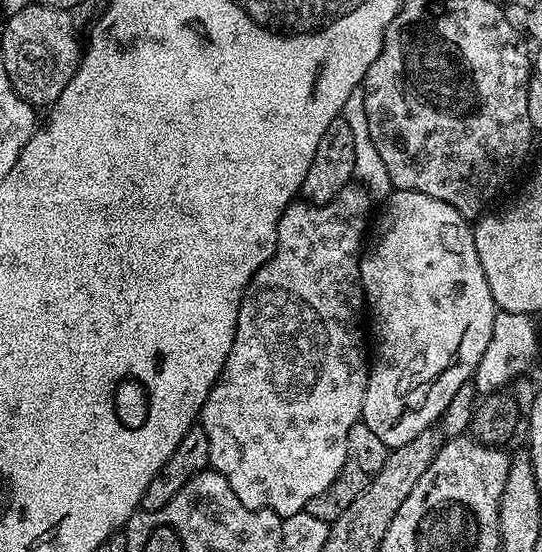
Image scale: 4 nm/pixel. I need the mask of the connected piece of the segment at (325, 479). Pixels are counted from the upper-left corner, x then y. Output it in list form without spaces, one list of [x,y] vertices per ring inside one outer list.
[[[347,186],[340,190],[327,204],[295,202],[286,207],[278,223],[276,250],[268,263],[260,266],[260,270],[256,270],[256,274],[250,279],[250,285],[242,294],[232,350],[224,362],[224,370],[220,378],[212,386],[202,407],[200,427],[208,438],[209,467],[219,472],[228,482],[228,486],[232,486],[232,494],[236,494],[236,498],[240,498],[240,502],[244,502],[244,506],[248,506],[254,512],[267,508],[277,516],[285,518],[303,511],[306,504],[312,502],[312,498],[316,498],[316,494],[324,494],[324,490],[332,486],[332,478],[340,474],[340,466],[344,466],[344,458],[348,450],[348,430],[352,430],[352,426],[362,419],[364,390],[368,386],[370,370],[368,340],[364,335],[364,297],[358,262],[362,259],[364,237],[367,235],[368,221],[371,219],[372,199],[364,187],[354,187]]]

